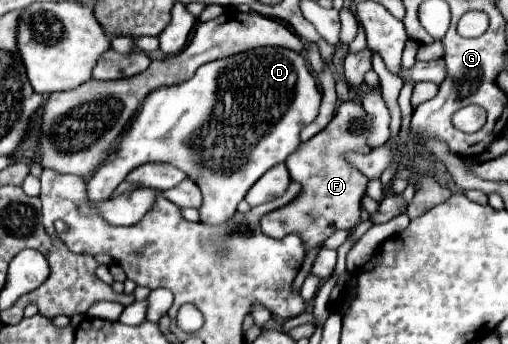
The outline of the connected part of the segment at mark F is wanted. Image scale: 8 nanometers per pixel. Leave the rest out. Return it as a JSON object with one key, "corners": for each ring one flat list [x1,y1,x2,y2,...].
{"corners":[[359,98,345,100,339,104,335,118,307,142,301,142,297,152,289,156,285,162,291,182,301,184,299,196,283,208,277,208,263,216,260,221,262,232,271,238,283,238,287,234,297,234,305,250,317,248,323,240,327,240,337,230,353,230,359,222,361,212,361,198,365,196,368,178,351,164,345,162,345,152,369,152,365,144,369,134,371,116,363,110]]}

